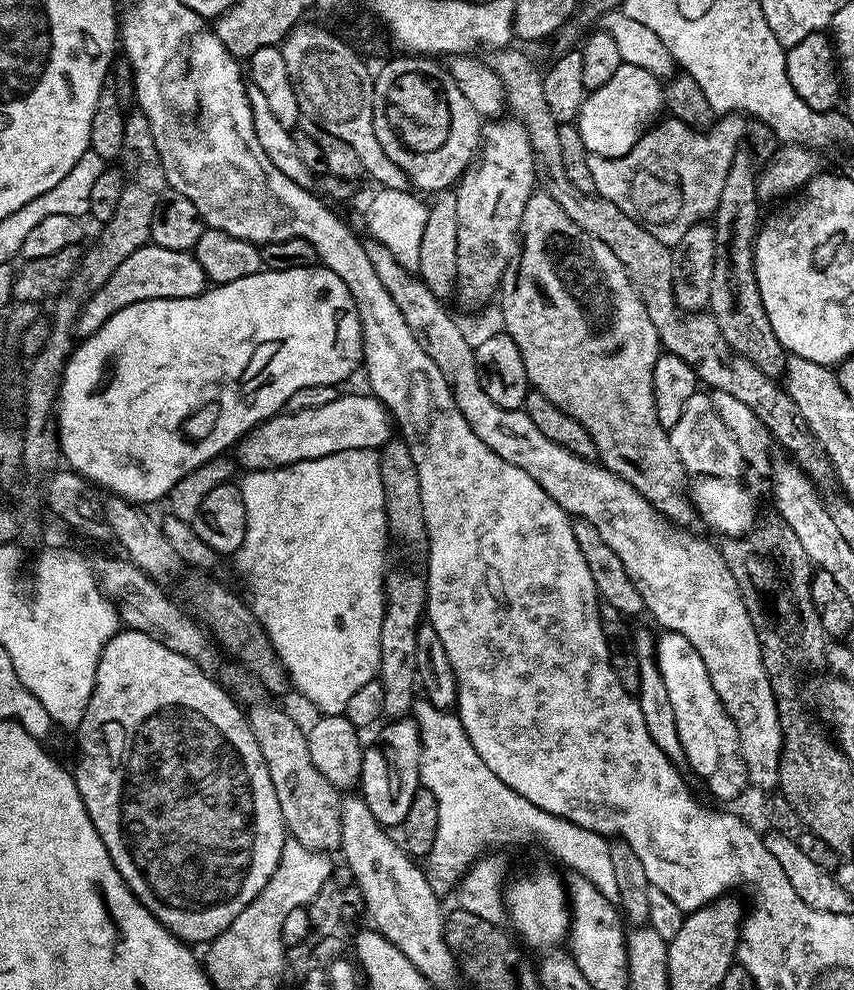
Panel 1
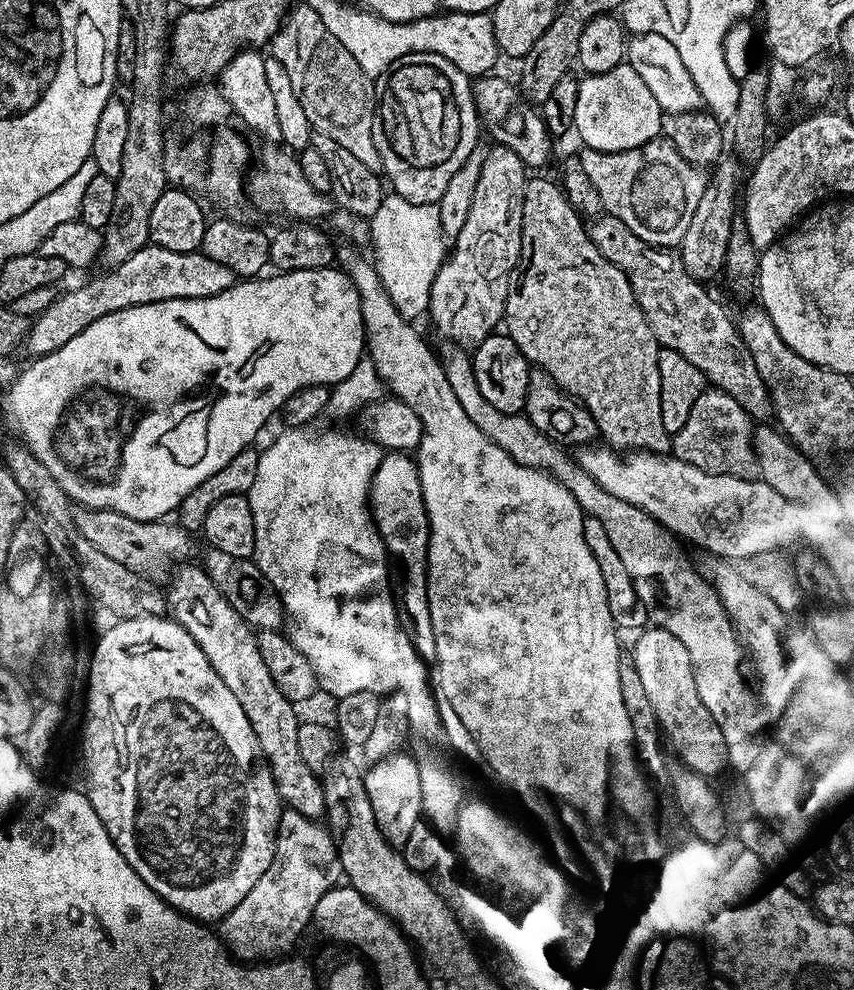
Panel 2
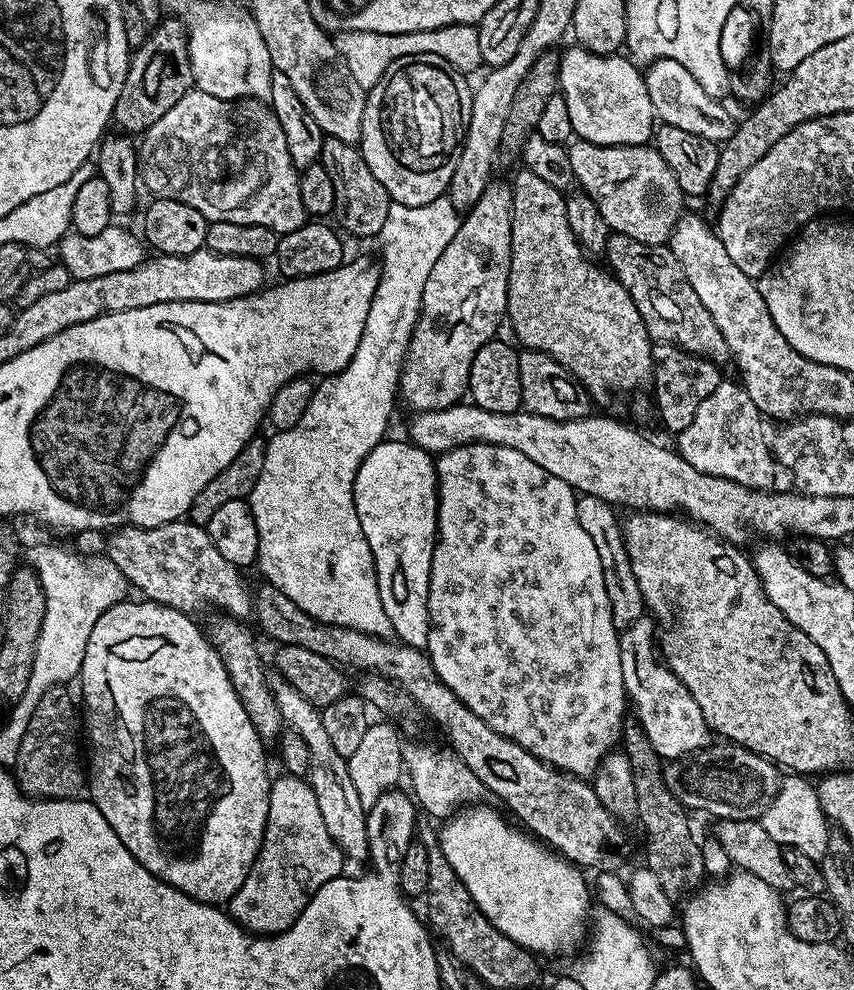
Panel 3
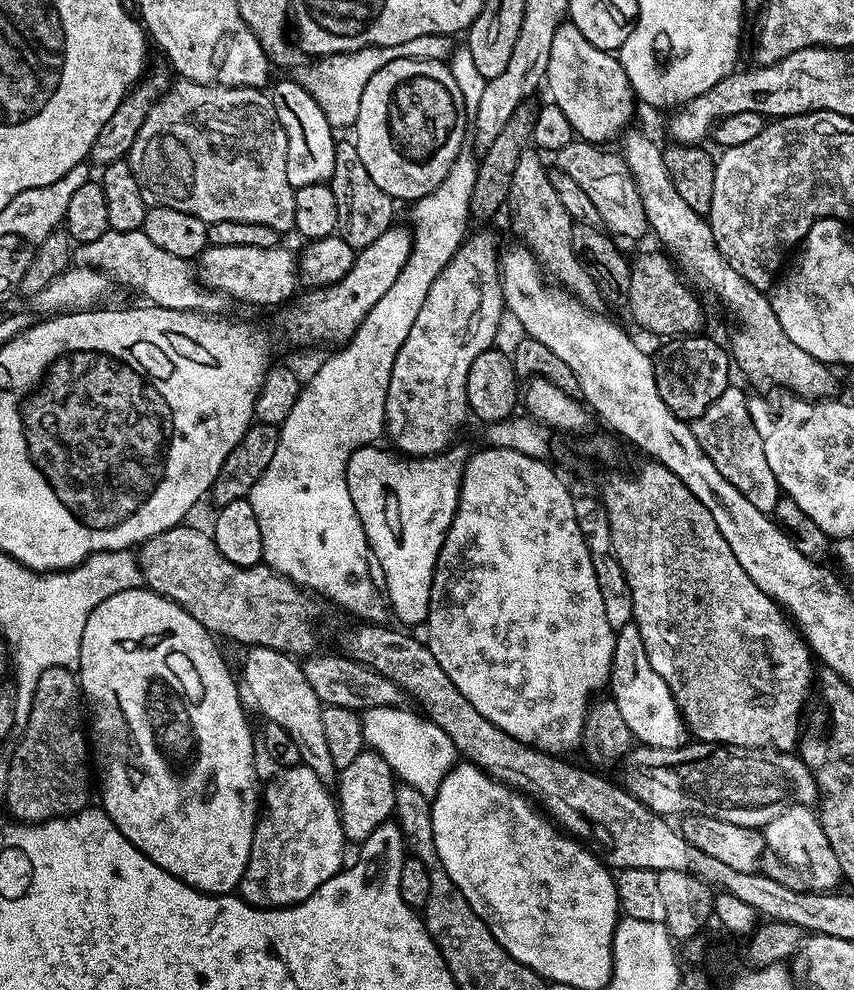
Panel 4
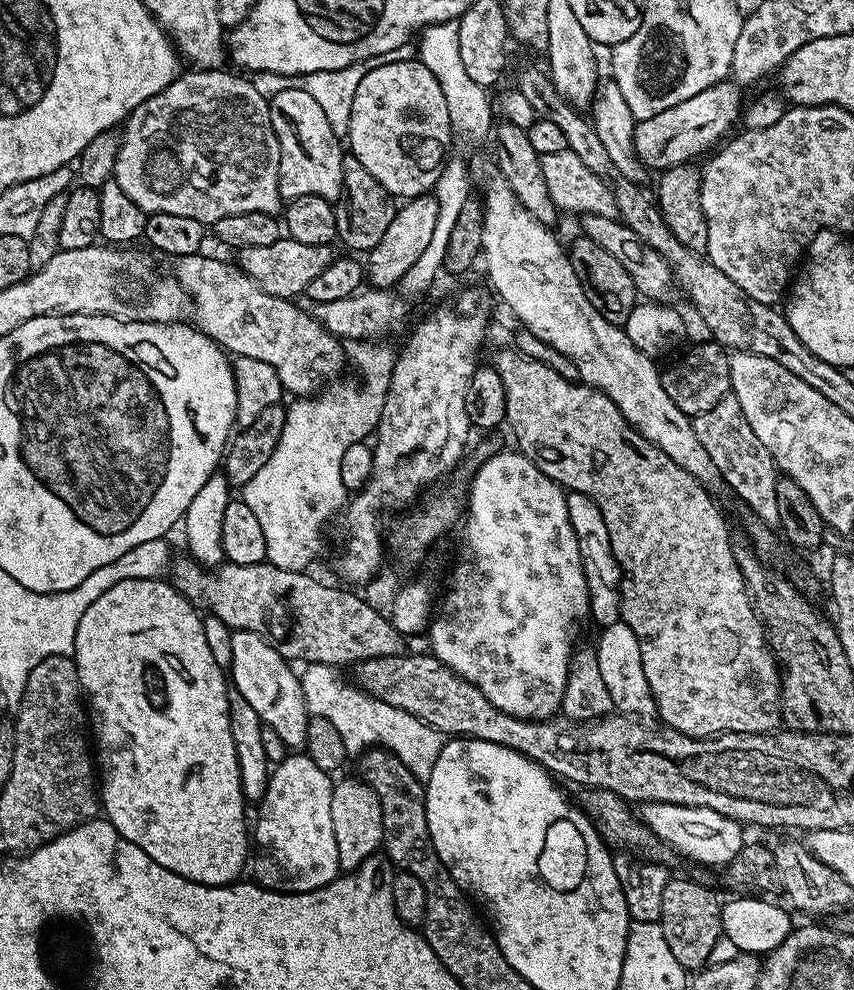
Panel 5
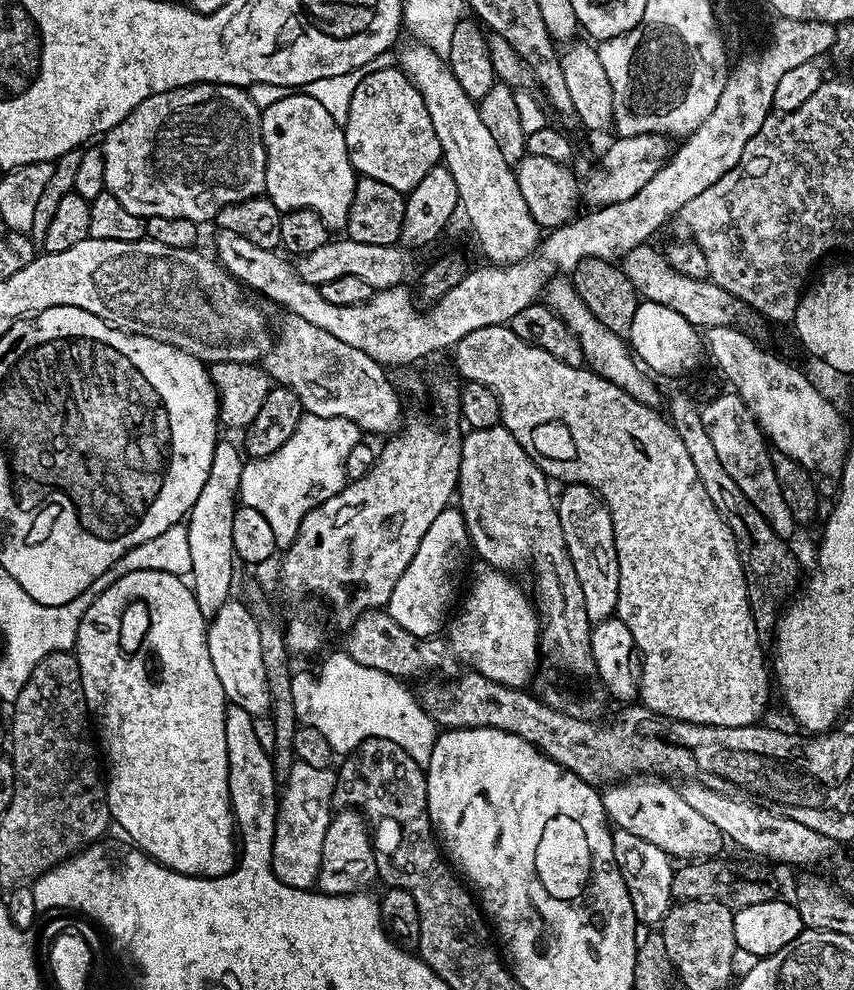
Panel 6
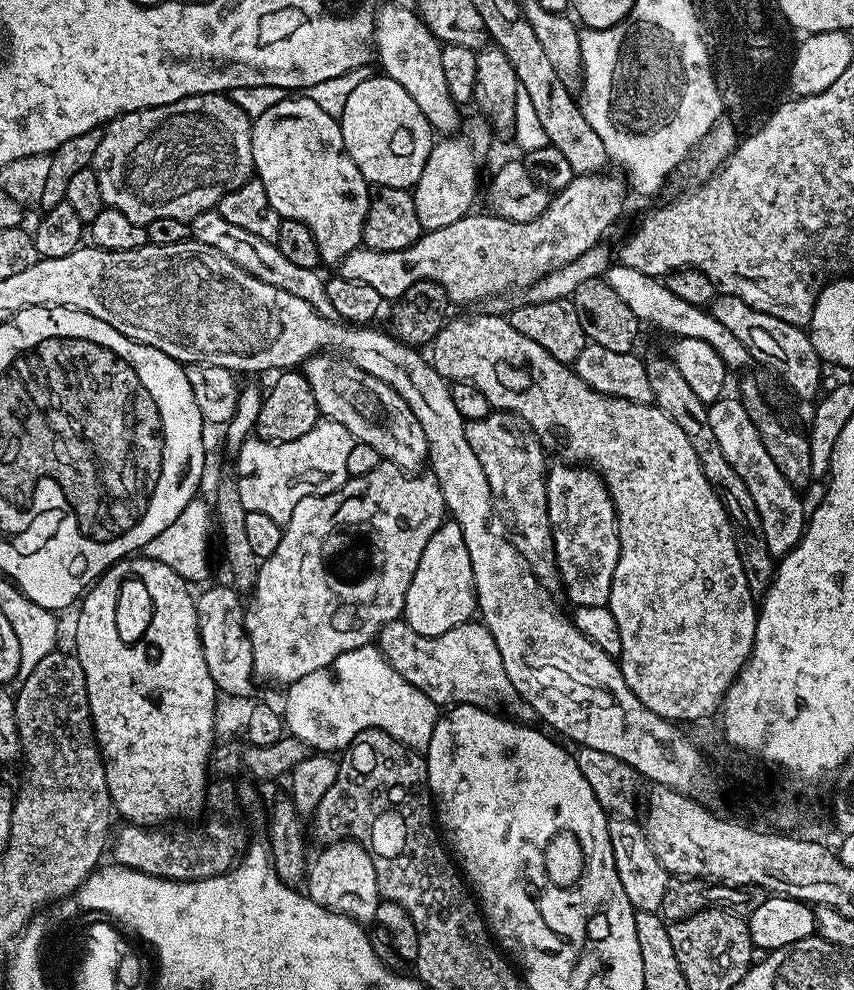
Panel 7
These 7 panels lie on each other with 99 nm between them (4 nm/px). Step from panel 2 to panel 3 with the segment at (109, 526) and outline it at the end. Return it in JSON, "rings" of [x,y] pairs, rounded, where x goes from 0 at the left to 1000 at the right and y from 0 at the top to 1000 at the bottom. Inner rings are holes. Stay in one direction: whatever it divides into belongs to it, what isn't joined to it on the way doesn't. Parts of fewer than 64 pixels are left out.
{"rings":[[[212,523],[179,533],[137,533],[126,543],[124,563],[167,605],[221,620],[248,613],[278,624],[295,622],[296,595],[286,587],[287,579],[255,560],[242,532]]]}

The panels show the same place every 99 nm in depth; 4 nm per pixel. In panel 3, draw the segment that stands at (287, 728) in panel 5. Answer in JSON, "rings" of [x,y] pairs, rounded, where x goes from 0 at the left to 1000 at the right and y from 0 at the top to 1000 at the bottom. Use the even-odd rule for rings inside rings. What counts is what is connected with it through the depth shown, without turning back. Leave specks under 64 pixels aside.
{"rings":[[[326,681],[317,684],[316,694],[328,718],[329,728],[335,729],[341,738],[354,741],[354,749],[358,749],[358,758],[363,758],[363,774],[358,787],[368,798],[368,806],[372,806],[372,818],[377,818],[377,826],[382,826],[382,838],[386,838],[386,846],[391,846],[391,851],[409,870],[430,870],[432,864],[429,818],[419,810],[406,767],[391,758],[390,751],[382,741],[376,716],[358,709],[358,705],[354,705],[354,701],[349,701],[349,697],[344,697],[344,693],[340,693]]]}

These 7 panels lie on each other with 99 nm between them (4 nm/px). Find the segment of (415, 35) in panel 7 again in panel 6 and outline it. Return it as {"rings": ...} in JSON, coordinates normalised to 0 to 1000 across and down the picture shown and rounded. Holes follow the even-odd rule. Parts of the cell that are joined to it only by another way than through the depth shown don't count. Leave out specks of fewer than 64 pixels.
{"rings":[[[491,42],[479,43],[470,51],[468,57],[466,53],[466,68],[492,92],[494,103],[499,103],[499,111],[504,111],[504,123],[508,123],[508,135],[513,135],[519,169],[527,172],[532,180],[532,188],[536,188],[541,218],[543,214],[559,244],[562,245],[563,253],[576,262],[573,264],[577,268],[605,267],[608,263],[617,263],[633,245],[635,231],[625,224],[621,212],[616,212],[616,204],[612,203],[611,196],[607,192],[601,167],[593,160],[588,160],[588,152],[583,152],[574,131],[569,131],[568,125],[564,124],[564,115],[559,102],[553,101],[546,95],[546,91],[541,91],[541,87],[536,87],[536,79],[532,79],[521,60],[508,55],[504,46]]]}

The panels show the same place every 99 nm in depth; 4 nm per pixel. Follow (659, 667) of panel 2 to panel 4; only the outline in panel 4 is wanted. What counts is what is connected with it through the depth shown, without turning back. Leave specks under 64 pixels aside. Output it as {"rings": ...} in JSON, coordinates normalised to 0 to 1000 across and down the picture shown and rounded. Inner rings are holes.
{"rings":[[[741,629],[728,632],[721,638],[714,706],[724,713],[733,733],[738,733],[741,748],[753,755],[796,756],[807,751],[806,733],[789,709],[789,701],[785,701],[785,693],[766,681],[766,673],[761,673],[761,665],[756,665],[756,653],[752,653],[752,640]]]}

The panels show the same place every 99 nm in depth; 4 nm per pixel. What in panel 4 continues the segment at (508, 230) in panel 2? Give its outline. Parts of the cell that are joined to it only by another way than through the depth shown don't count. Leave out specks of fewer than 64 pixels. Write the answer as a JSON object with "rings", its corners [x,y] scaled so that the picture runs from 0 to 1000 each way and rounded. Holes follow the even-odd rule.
{"rings":[[[557,234],[547,239],[539,247],[537,253],[527,261],[527,265],[508,281],[508,287],[504,289],[504,297],[499,297],[499,305],[494,305],[494,313],[489,313],[489,321],[485,321],[485,329],[480,329],[480,337],[475,337],[475,345],[471,345],[471,354],[461,362],[461,374],[457,374],[457,390],[452,394],[452,414],[450,415],[450,426],[452,429],[452,440],[459,443],[458,452],[465,458],[475,461],[508,461],[512,457],[519,457],[535,443],[534,435],[543,428],[543,423],[549,423],[550,413],[548,411],[548,399],[546,398],[546,386],[550,378],[550,370],[555,370],[555,362],[564,358],[571,352],[582,346],[581,334],[585,331],[585,322],[593,319],[590,310],[590,298],[585,288],[585,260],[587,252],[581,252],[581,238],[576,234]]]}

